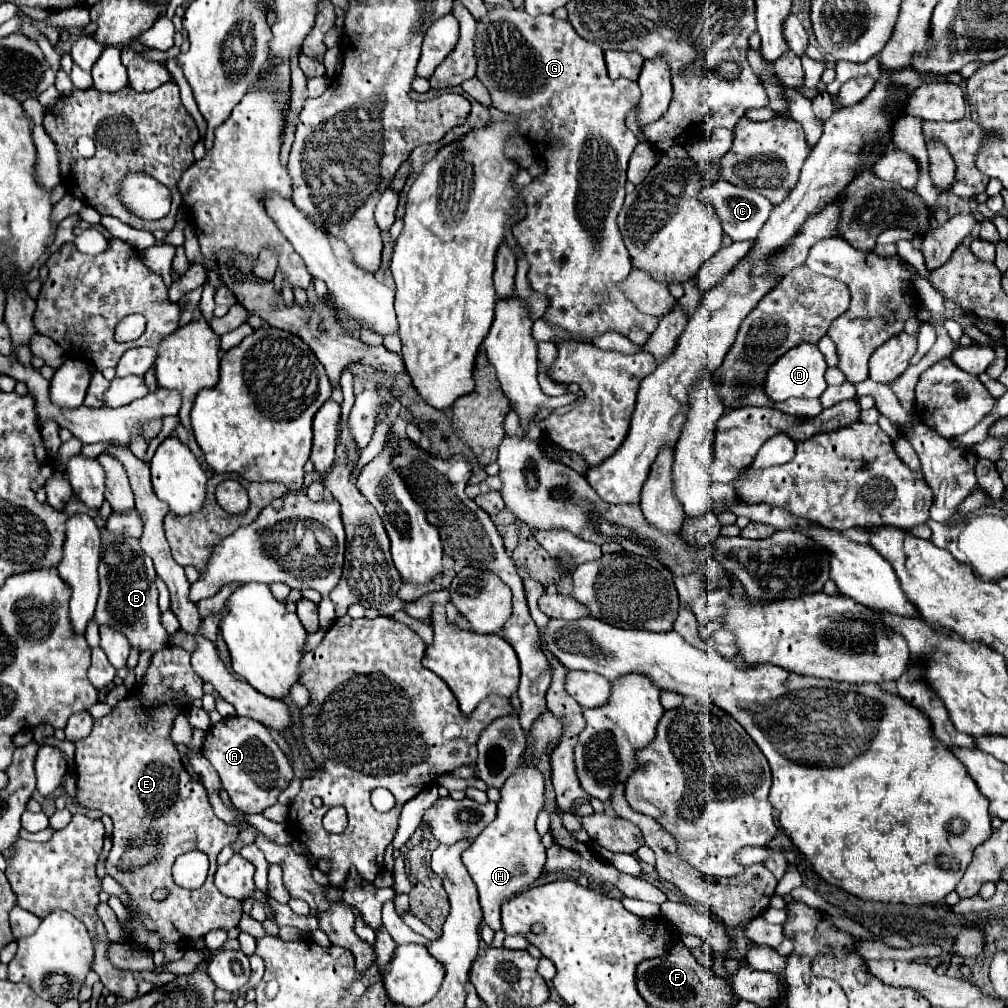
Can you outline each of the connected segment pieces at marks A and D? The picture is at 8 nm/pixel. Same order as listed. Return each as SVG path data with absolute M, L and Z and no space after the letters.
M231 716L213 724L205 732L203 754L217 770L221 784L233 800L235 808L247 814L259 814L267 806L273 806L277 802L277 796L293 778L291 764L283 750L275 744L263 724L249 718Z
M801 344L793 350L789 350L789 354L783 354L783 358L777 360L769 368L769 378L765 382L765 392L775 402L783 402L791 396L795 396L795 398L819 398L827 388L827 380L825 380L825 370L827 368L829 366L823 358L823 354L819 352L817 344Z

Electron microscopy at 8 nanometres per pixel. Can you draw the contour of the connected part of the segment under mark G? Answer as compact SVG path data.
M497 6L495 10L487 12L487 18L485 22L479 22L477 24L477 44L475 44L475 54L477 54L477 78L483 82L483 86L489 90L489 96L491 96L491 102L497 110L501 112L509 112L509 114L515 114L517 116L517 122L519 122L519 130L521 134L527 138L527 140L535 147L537 151L540 151L540 158L545 158L547 162L547 170L545 174L541 174L541 178L535 178L529 186L523 188L523 198L527 202L527 216L523 220L519 220L511 230L513 230L513 236L517 238L517 242L521 244L521 248L525 250L525 256L527 256L527 262L529 262L529 272L527 272L527 278L529 278L529 284L535 292L541 292L541 294L547 294L547 300L549 300L549 308L545 310L545 316L543 320L551 326L557 326L561 328L563 332L567 332L571 338L555 338L555 344L561 344L565 340L571 340L571 342L593 342L597 336L605 334L605 332L619 332L623 336L629 336L629 332L633 328L641 328L645 330L647 334L653 334L653 330L657 328L657 318L655 316L649 316L649 314L643 314L627 296L625 292L619 288L619 284L629 276L631 272L631 256L623 244L623 238L621 238L621 232L617 228L617 214L623 206L623 198L625 198L625 172L627 172L627 162L629 162L629 156L633 154L635 146L637 146L637 138L635 134L625 126L625 116L631 108L637 106L637 98L641 96L641 92L637 90L637 84L633 80L625 80L625 78L619 78L619 80L611 80L607 76L607 68L605 68L605 60L603 60L603 50L597 46L597 44L591 44L587 40L583 40L575 30L573 26L567 22L567 20L557 20L553 18L551 14L539 14L539 16L531 16L527 14L523 8L503 8L503 6Z

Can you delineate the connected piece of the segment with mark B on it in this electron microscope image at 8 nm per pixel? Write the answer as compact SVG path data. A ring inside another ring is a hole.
M105 532L101 536L101 594L95 610L95 622L99 626L111 626L119 630L131 648L139 652L157 654L167 646L167 632L161 624L161 612L157 606L157 584L151 558L141 550L135 538L117 538L117 534Z

